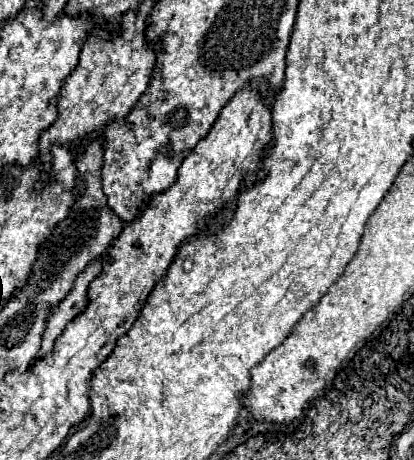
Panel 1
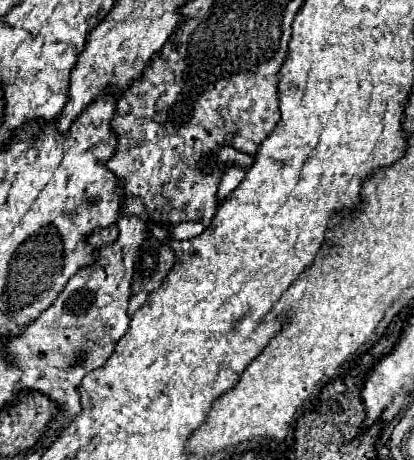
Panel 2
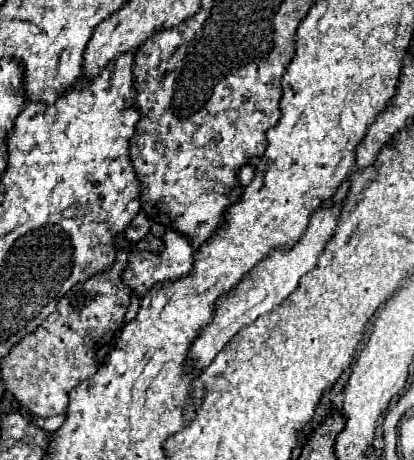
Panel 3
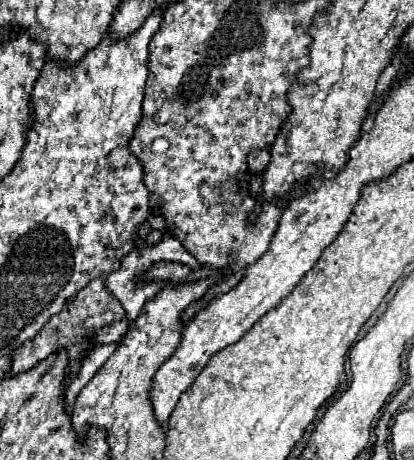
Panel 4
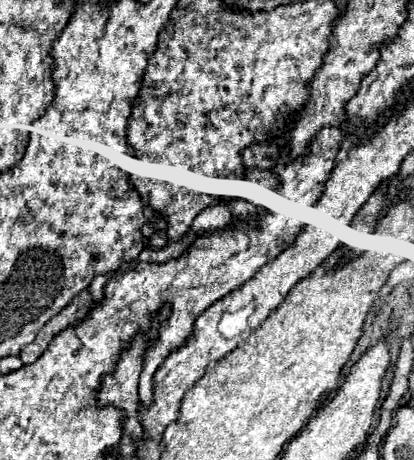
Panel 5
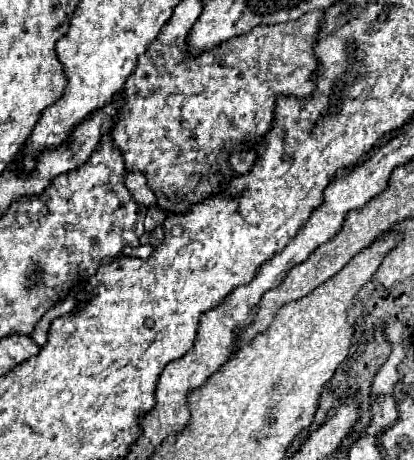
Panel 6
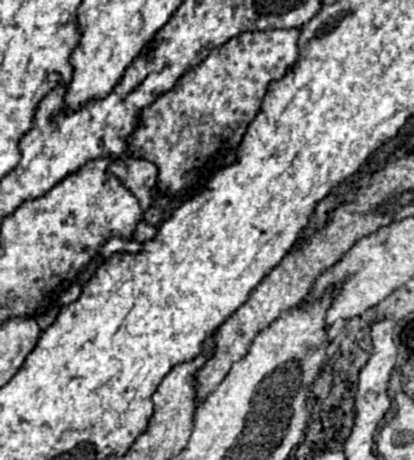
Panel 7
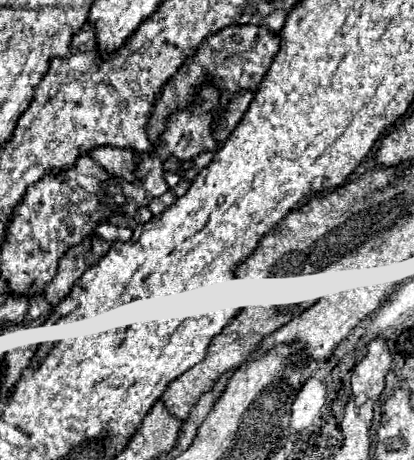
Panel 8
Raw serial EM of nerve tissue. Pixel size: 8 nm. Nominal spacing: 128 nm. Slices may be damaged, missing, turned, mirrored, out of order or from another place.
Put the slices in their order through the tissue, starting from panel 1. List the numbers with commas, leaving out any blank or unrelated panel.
1, 2, 3, 4, 5, 6, 7, 8

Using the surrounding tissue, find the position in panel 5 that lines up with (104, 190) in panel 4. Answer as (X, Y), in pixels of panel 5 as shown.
(103, 195)

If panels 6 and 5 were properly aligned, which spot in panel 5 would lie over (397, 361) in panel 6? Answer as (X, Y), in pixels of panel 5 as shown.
(395, 366)

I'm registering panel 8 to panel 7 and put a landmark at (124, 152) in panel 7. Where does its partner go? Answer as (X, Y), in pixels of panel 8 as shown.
(122, 144)

